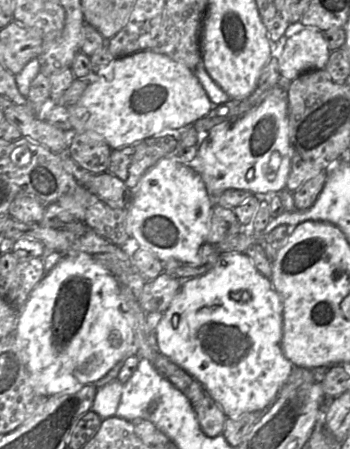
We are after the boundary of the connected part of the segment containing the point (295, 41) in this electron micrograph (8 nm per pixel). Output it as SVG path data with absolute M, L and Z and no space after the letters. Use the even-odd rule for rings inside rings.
M310 28L296 32L277 58L281 79L291 82L303 72L324 69L330 53L323 32Z

